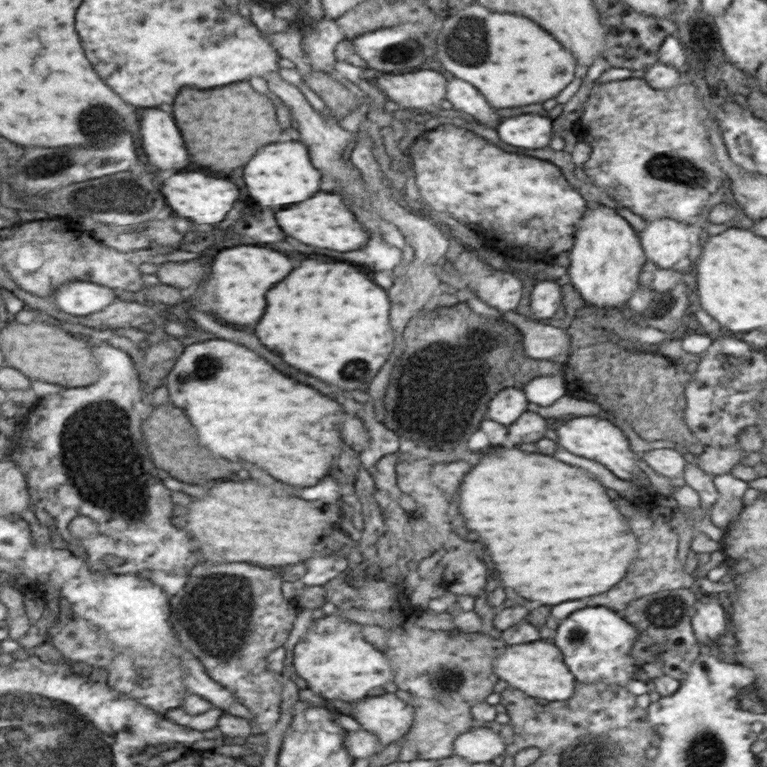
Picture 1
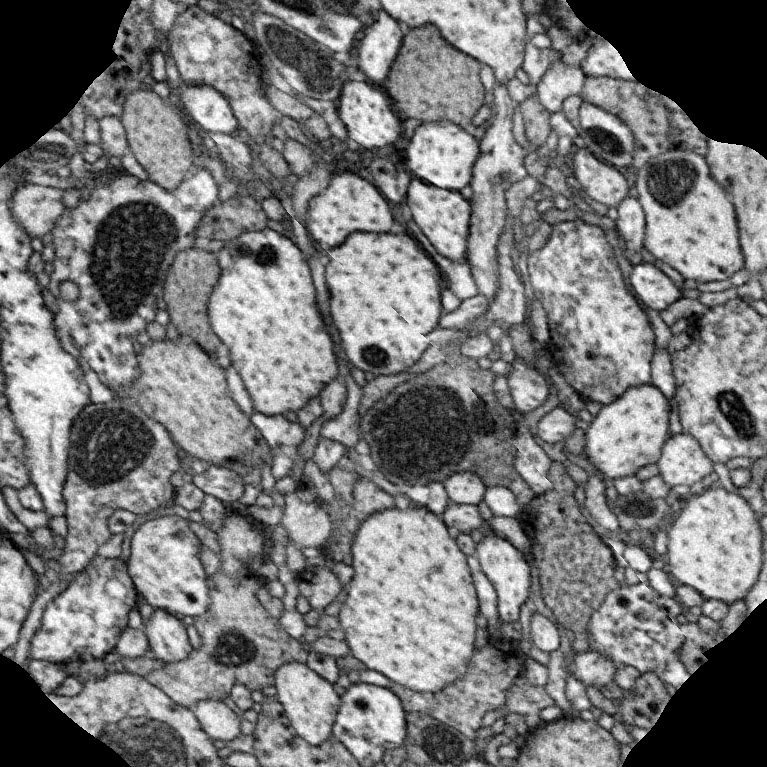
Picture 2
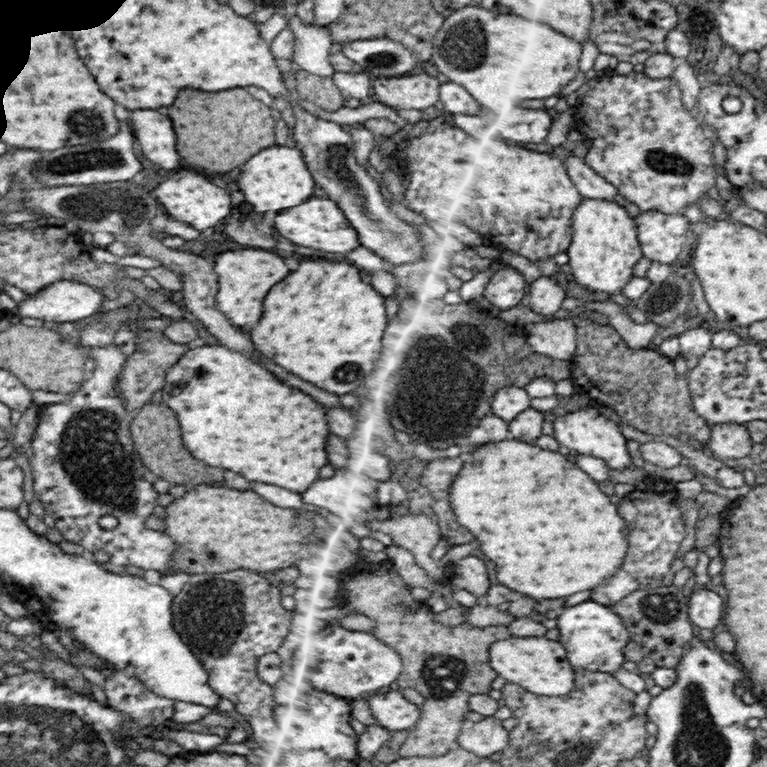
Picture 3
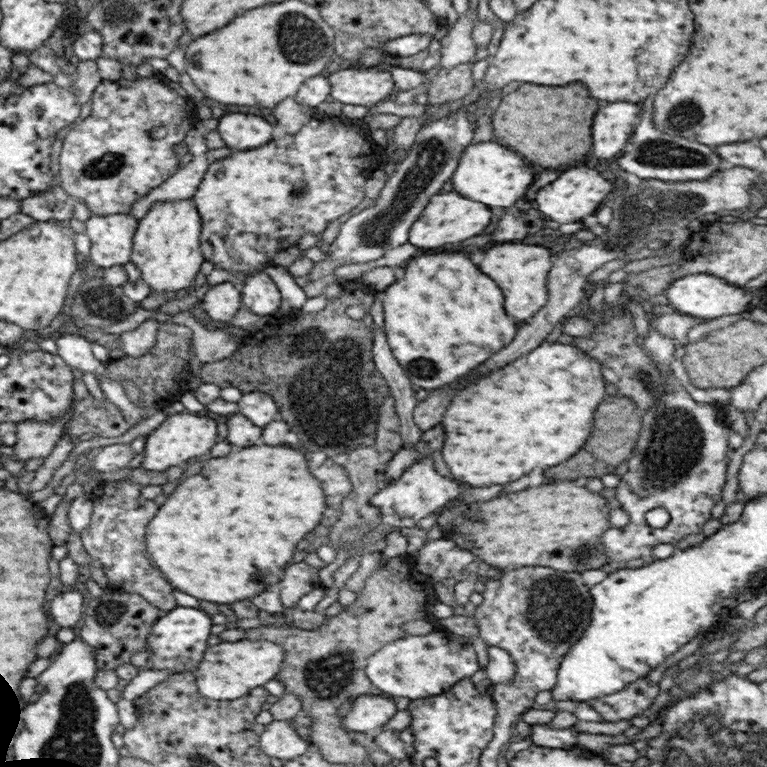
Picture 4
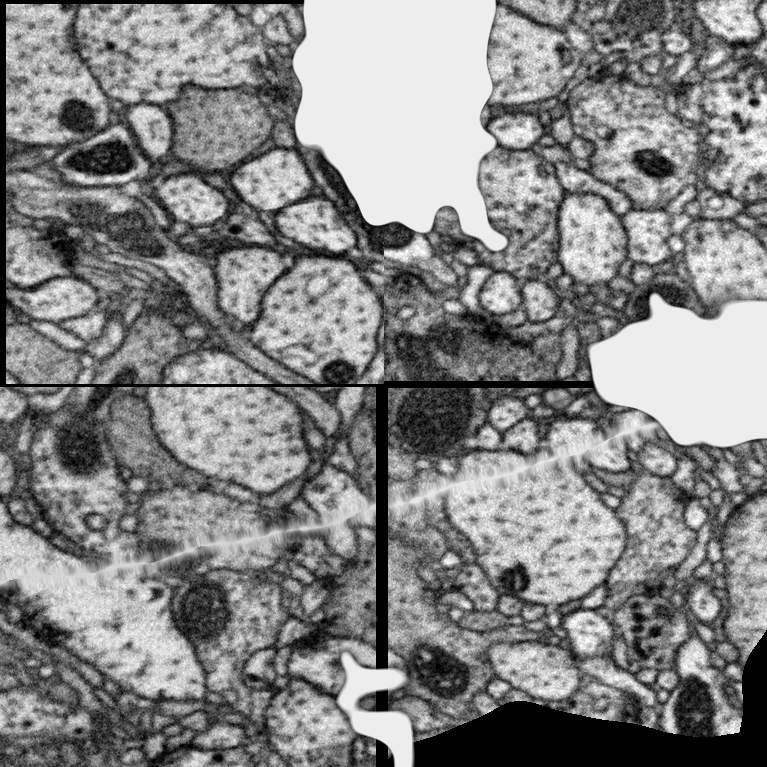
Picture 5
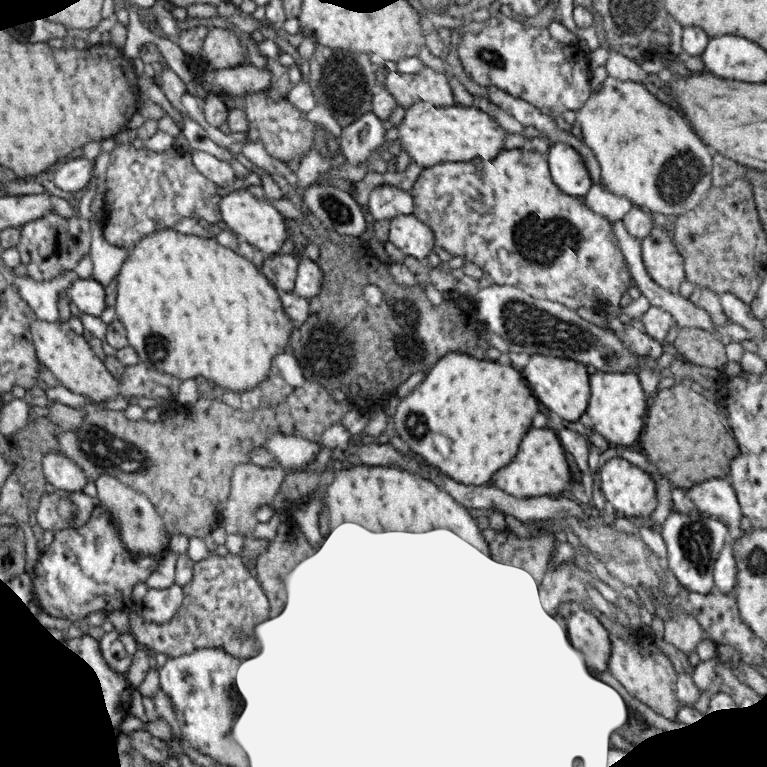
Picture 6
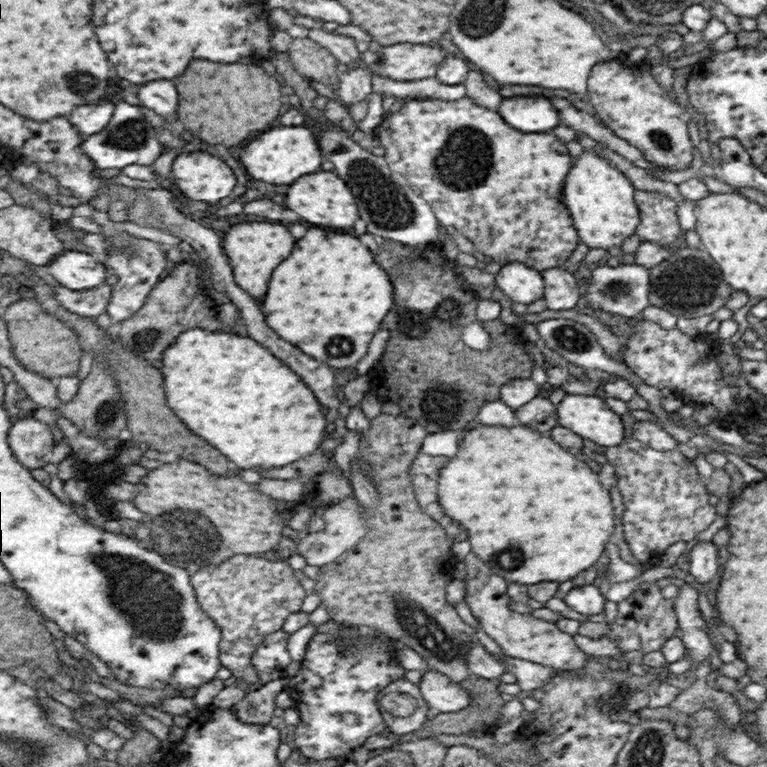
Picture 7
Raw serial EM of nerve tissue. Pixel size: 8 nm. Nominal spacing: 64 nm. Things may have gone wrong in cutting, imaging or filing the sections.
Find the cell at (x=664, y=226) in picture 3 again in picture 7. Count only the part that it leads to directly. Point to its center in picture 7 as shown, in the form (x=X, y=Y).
(x=659, y=225)

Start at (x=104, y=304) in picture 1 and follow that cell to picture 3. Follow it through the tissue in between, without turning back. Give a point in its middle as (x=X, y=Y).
(x=64, y=301)

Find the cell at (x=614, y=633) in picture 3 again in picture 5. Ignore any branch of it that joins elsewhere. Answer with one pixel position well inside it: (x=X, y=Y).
(x=590, y=634)

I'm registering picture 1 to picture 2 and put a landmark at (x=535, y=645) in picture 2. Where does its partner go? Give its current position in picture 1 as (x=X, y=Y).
(x=665, y=475)

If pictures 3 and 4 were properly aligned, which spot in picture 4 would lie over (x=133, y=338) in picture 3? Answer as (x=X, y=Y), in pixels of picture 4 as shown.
(x=631, y=333)

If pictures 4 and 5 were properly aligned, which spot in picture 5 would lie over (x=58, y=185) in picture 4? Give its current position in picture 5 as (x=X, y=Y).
(x=703, y=183)

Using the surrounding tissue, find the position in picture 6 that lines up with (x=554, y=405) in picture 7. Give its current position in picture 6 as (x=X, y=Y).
(x=283, y=252)

